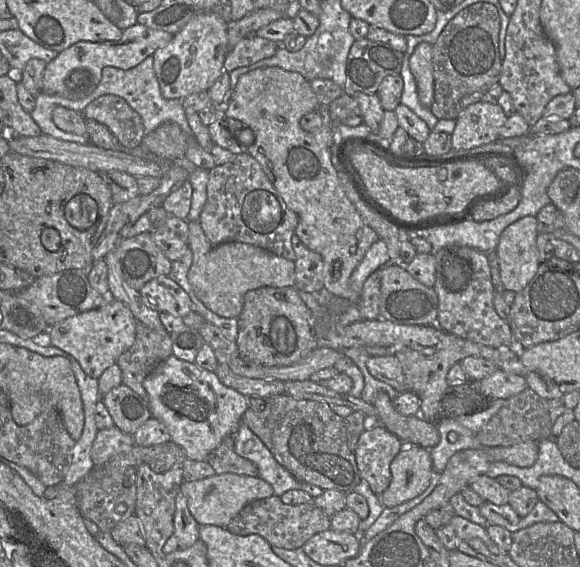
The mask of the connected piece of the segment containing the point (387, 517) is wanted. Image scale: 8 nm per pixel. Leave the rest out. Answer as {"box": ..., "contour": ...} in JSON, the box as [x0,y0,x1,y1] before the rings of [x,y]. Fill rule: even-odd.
{"box":[359,469,441,548],"contour":[[[432,469],[432,475],[428,487],[415,498],[403,502],[397,506],[391,508],[383,508],[383,511],[376,519],[376,521],[364,532],[359,534],[360,548],[363,543],[374,537],[379,532],[386,529],[392,524],[398,517],[405,514],[418,504],[420,504],[436,487],[441,473],[437,473]]]}

